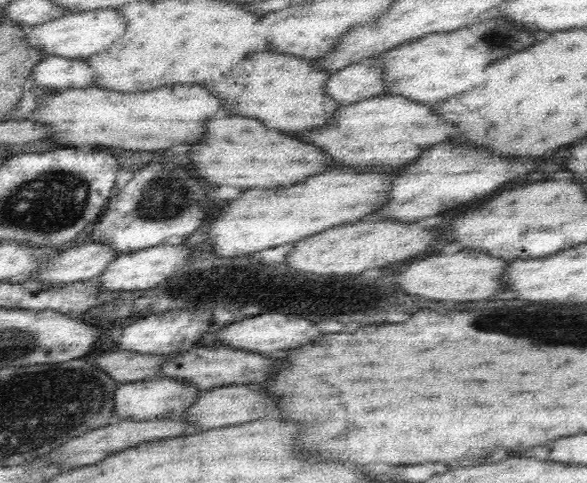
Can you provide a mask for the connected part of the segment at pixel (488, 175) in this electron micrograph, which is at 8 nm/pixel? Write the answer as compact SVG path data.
M438 144L396 174L388 200L374 210L371 218L415 223L421 218L452 210L458 204L482 200L504 189L508 182L532 174L536 168L536 162L528 158L502 158L496 152L496 158L492 160L484 148L470 144Z

